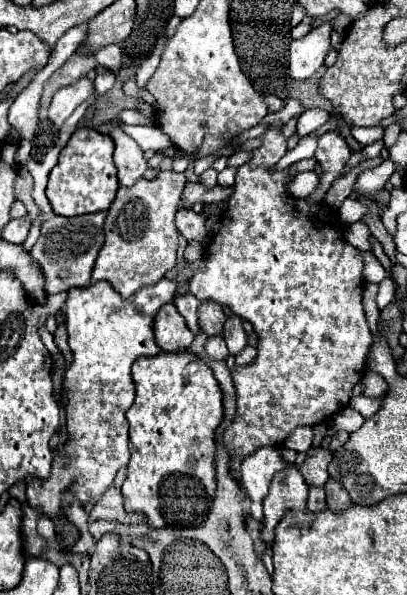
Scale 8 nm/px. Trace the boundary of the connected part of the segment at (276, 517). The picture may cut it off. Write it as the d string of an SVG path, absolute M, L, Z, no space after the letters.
M294 466L278 472L272 478L270 492L264 498L264 520L260 528L260 536L268 546L272 546L274 542L276 524L284 518L288 510L306 512L306 498L308 498L308 484Z

